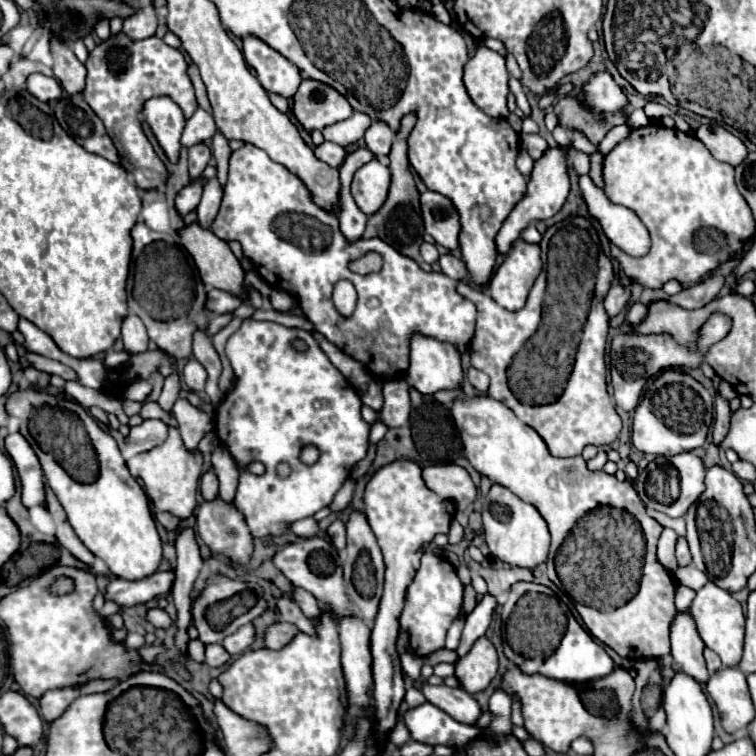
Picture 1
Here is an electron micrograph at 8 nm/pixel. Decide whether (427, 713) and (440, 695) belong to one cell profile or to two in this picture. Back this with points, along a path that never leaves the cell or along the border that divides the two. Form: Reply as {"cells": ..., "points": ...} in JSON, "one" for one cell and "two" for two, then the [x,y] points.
{"cells":"two","points":[[426,700],[433,703],[433,705],[439,707],[439,709],[445,711],[445,713],[451,715],[451,717],[459,721],[459,723],[475,725]]}

